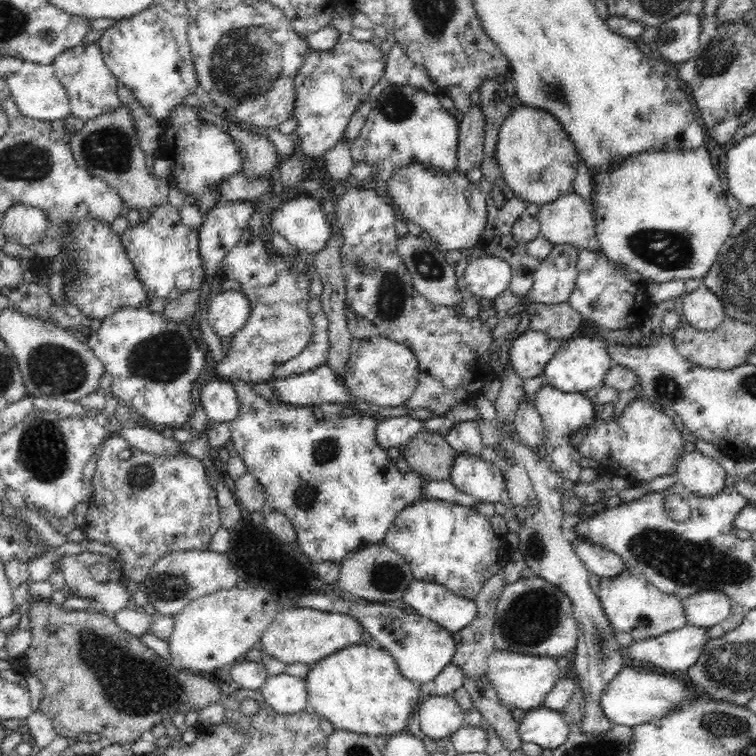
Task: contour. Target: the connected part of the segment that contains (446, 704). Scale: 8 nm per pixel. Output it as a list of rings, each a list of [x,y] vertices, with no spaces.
[[[425,692],[416,713],[422,732],[432,740],[450,739],[452,734],[466,725],[464,717],[467,712],[449,695],[433,696]]]

